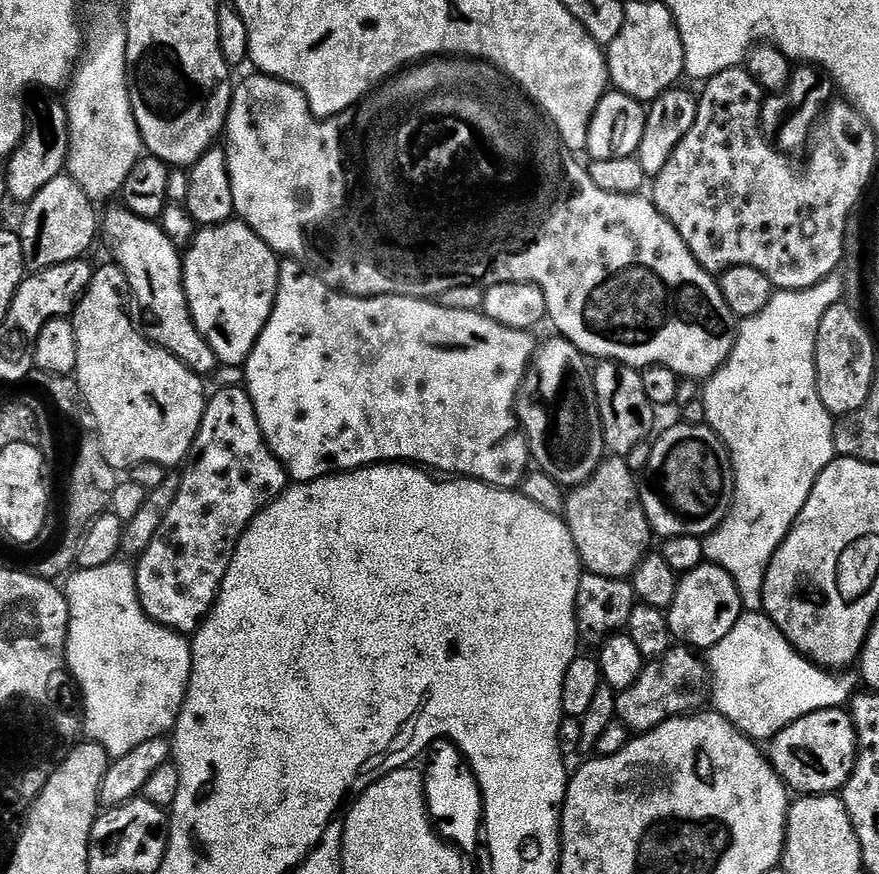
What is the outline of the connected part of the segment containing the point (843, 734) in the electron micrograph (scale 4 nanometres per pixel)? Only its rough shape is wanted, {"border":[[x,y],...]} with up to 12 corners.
{"border":[[818,710],[772,737],[793,793],[836,794],[856,765],[856,724]]}

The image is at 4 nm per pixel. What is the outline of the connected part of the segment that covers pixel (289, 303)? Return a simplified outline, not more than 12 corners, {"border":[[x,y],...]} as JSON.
{"border":[[280,265],[243,365],[293,481],[515,489],[538,344]]}

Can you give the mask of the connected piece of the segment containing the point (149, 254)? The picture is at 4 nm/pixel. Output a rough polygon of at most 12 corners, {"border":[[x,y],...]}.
{"border":[[123,206],[102,240],[156,325],[151,339],[208,378],[218,361],[192,320],[181,249]]}

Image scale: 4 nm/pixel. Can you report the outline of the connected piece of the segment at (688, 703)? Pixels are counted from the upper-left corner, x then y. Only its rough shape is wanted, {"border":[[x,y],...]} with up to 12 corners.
{"border":[[687,646],[647,661],[618,693],[616,720],[643,734],[709,699],[705,663]]}

